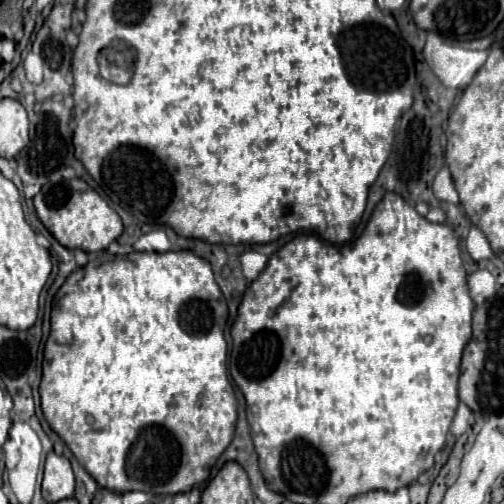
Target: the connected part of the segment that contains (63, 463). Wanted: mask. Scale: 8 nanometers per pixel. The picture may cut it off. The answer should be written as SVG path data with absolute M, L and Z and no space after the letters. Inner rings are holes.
M50 452L44 464L44 480L42 480L44 500L60 502L64 498L72 498L74 488L76 488L76 482L74 482L74 472L70 462L64 456Z

